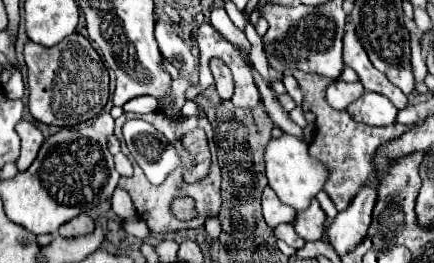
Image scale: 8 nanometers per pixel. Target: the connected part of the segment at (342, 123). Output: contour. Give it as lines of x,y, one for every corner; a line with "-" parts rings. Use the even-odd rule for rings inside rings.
297,71
293,77
299,81
299,87
303,91
303,109
309,109
315,113
317,121
317,133
315,139
309,143
309,153
315,153
315,159
327,167
327,183
323,185
323,191
331,197
338,211
345,210
349,201
355,197
355,191
359,185
363,185
369,179
371,173
371,159
379,145
383,145
389,139
399,137
407,131
405,125
387,125
387,127
367,127
363,123
357,123
349,117
347,111
337,111
327,105
325,101
325,87
331,83
321,75
315,73
303,73
-
315,145
315,149
313,149

